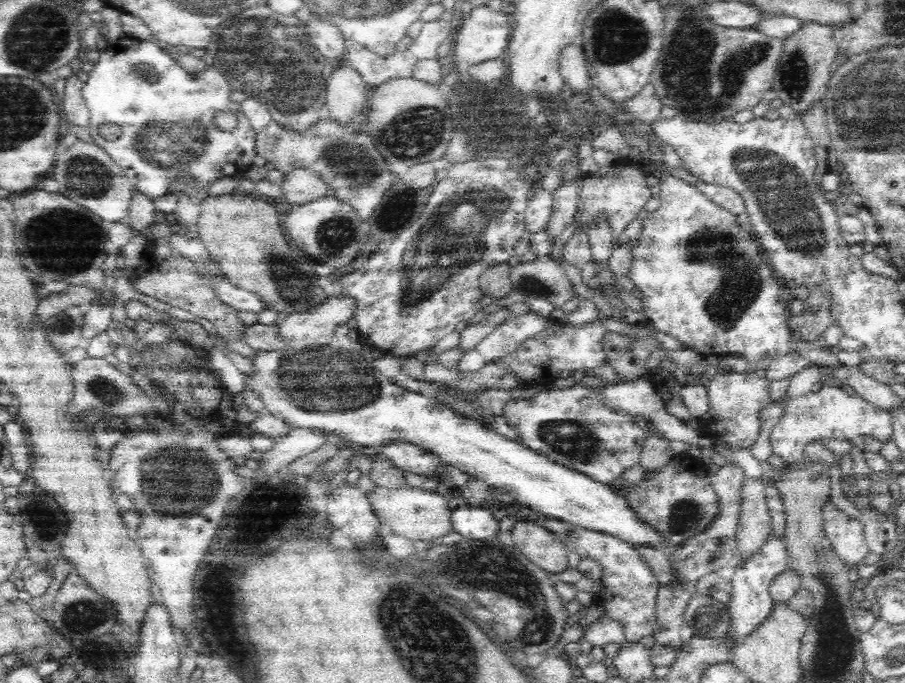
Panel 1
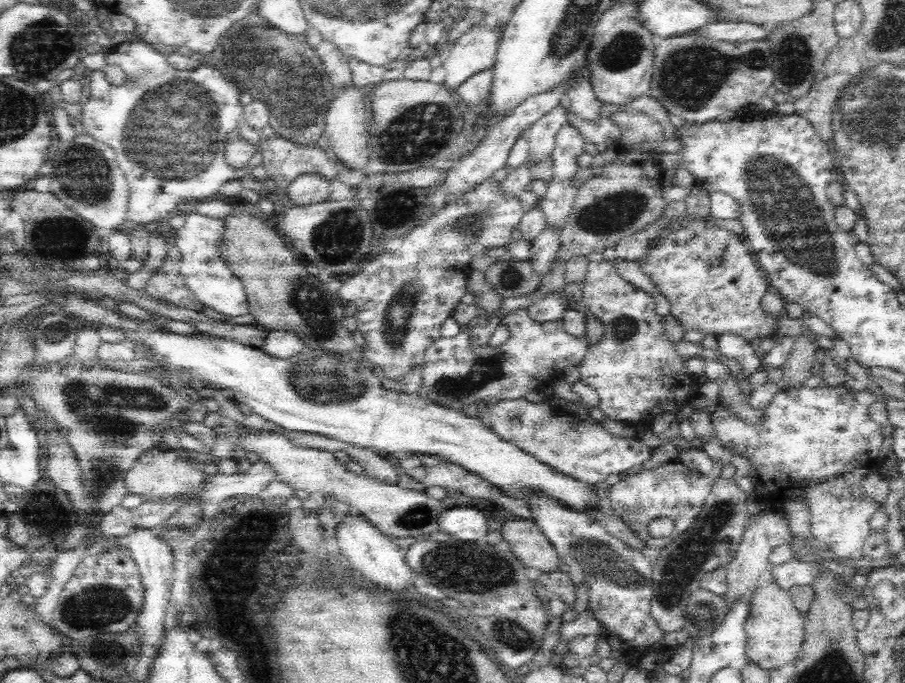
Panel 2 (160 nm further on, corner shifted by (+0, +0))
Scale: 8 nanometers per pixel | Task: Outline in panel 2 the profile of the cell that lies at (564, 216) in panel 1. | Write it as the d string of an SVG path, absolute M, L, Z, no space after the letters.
M546 228L538 238L531 241L530 254L528 254L528 261L534 273L543 278L548 274L548 271L554 266L558 260L557 252L560 248L559 236L555 234L555 230Z

